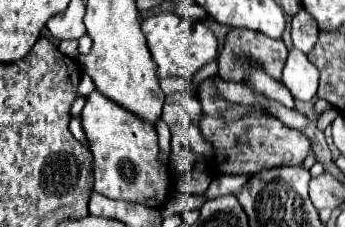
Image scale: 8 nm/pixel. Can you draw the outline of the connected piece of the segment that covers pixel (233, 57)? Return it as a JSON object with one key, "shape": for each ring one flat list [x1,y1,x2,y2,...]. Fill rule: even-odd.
{"shape":[[230,29,230,33,226,35,226,43,222,53,218,55,218,63,220,63,220,71,218,75,224,81,234,81,234,83,242,83,248,77,248,69,252,65,262,67,274,81,282,81,282,69,288,57,288,49,284,45,282,39,270,39,266,35,260,35,258,31,248,31,248,29]]}

